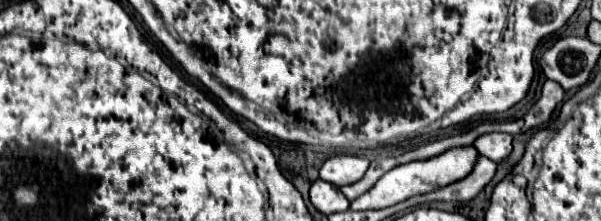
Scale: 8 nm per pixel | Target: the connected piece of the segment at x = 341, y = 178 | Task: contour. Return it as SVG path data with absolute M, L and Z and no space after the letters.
M340 154L340 156L332 156L328 158L322 168L320 168L320 178L332 182L334 186L346 186L346 184L354 184L358 182L364 172L368 170L368 160L362 156L348 156L348 154Z

